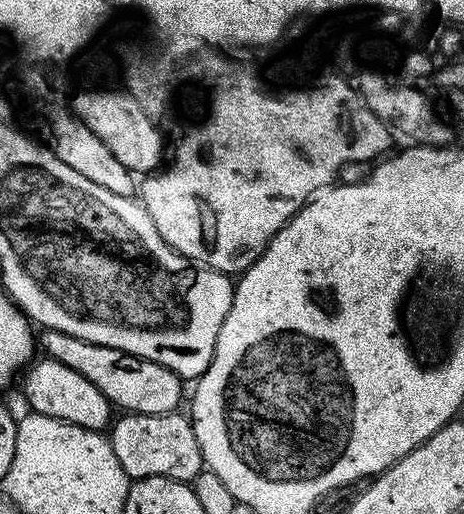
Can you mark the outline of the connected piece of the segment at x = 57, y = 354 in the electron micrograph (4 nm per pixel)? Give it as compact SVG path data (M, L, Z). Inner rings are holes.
M48 329L40 332L39 347L40 350L41 347L45 350L42 352L48 358L59 361L67 365L67 369L75 369L75 373L87 377L87 381L91 381L91 385L95 385L99 393L107 396L114 408L122 407L122 412L134 415L167 415L180 408L177 406L181 403L183 380L163 365Z

